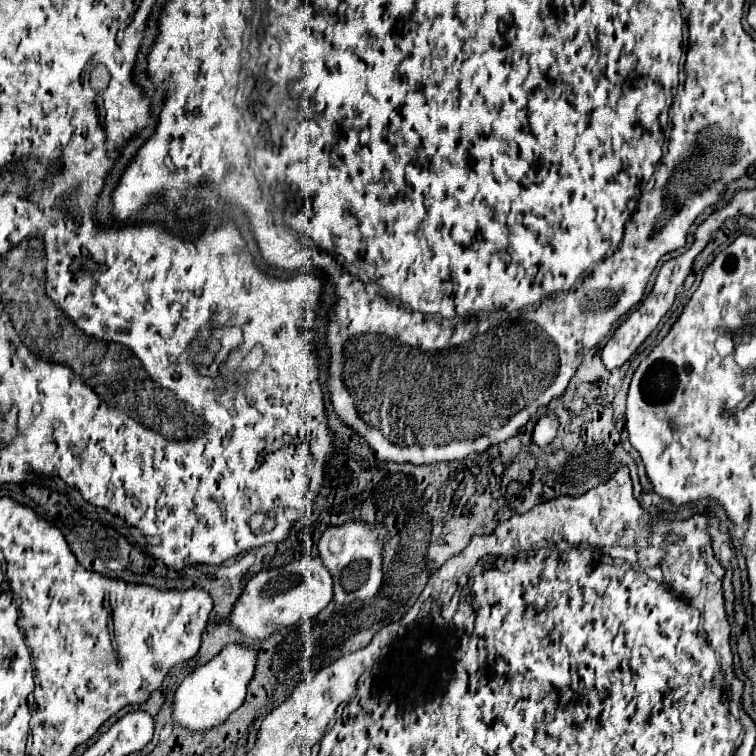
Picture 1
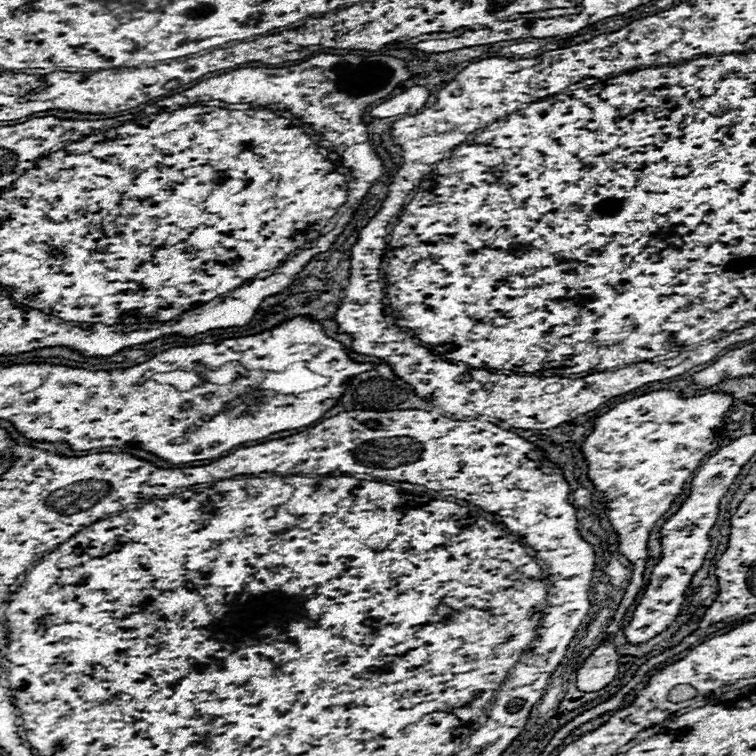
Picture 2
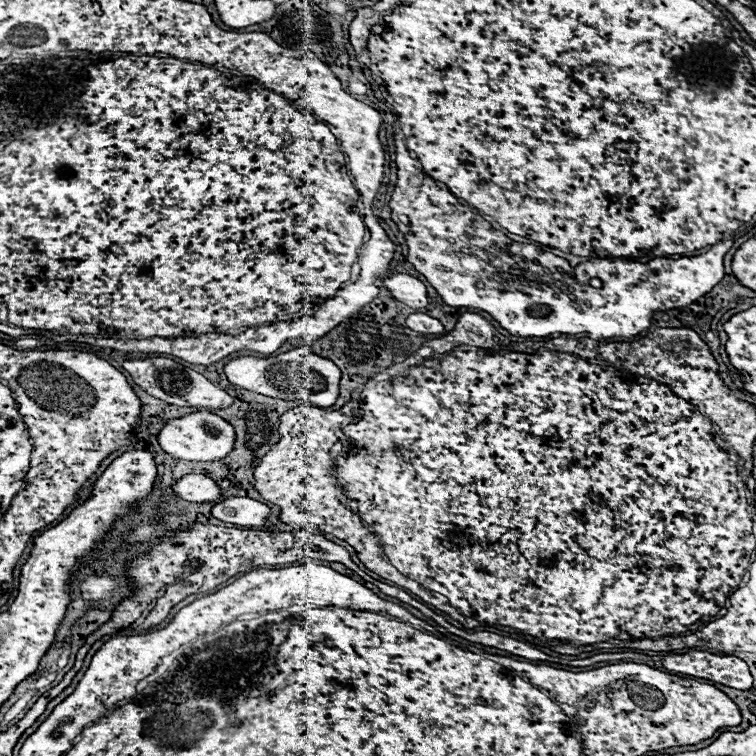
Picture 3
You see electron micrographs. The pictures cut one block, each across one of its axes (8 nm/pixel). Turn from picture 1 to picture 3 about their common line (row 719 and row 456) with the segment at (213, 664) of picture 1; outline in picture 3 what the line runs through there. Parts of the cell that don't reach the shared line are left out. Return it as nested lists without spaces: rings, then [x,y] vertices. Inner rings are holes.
[[[200,410],[182,418],[168,420],[162,432],[158,434],[158,442],[164,452],[178,460],[188,460],[188,462],[216,462],[228,456],[228,452],[234,450],[234,428],[222,420],[220,416]]]

